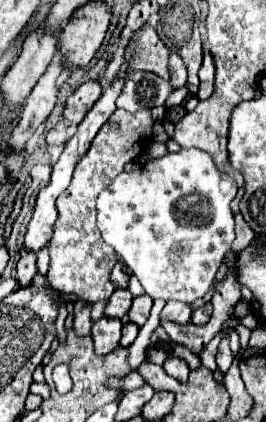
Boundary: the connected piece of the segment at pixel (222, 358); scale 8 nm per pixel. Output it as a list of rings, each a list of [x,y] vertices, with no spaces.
[[[222,332],[222,342],[220,342],[220,348],[218,348],[218,354],[216,354],[216,362],[218,362],[220,372],[228,372],[232,360],[234,360],[234,356],[232,356],[232,350],[230,350],[228,334]]]

